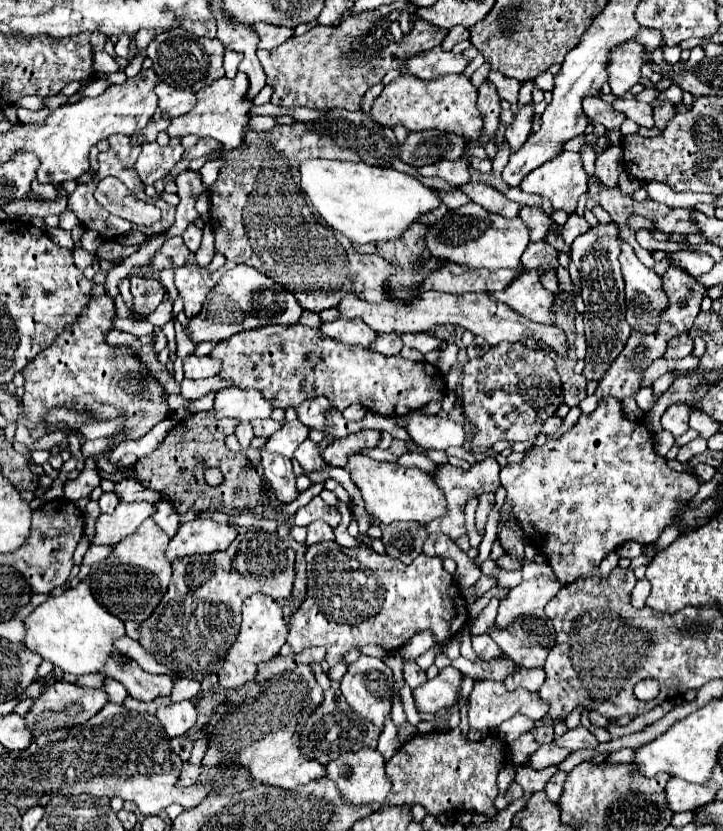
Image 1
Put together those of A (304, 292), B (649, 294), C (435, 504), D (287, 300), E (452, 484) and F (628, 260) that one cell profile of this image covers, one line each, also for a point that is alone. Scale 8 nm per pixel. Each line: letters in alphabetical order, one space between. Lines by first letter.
A
B F
C
D
E

